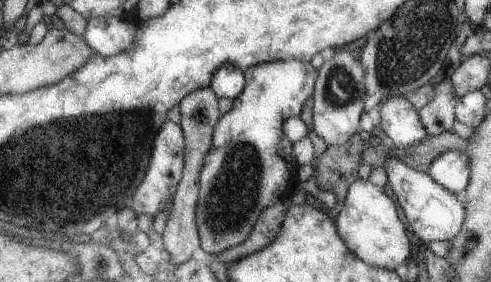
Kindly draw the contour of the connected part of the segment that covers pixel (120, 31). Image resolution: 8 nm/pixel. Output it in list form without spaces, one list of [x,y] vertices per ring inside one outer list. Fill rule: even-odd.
[[[125,16],[89,17],[84,35],[94,53],[111,56],[124,53],[134,45],[136,28]]]

